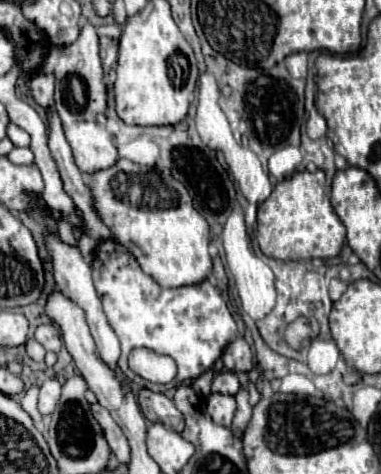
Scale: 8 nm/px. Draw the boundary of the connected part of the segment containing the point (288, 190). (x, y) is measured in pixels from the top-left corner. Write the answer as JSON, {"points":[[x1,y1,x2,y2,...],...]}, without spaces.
{"points":[[320,169,297,171,277,183,273,193,257,209,255,237,263,255,281,261,337,257,345,243,346,228,331,207,325,173]]}

